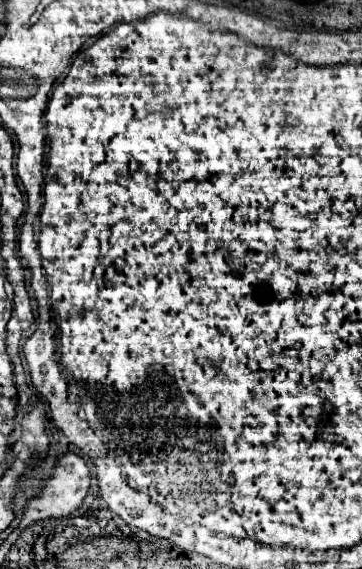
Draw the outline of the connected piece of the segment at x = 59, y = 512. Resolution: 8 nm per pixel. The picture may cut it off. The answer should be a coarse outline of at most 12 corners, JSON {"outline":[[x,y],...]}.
{"outline":[[79,455],[59,457],[19,529],[73,515],[89,493],[91,473]]}

